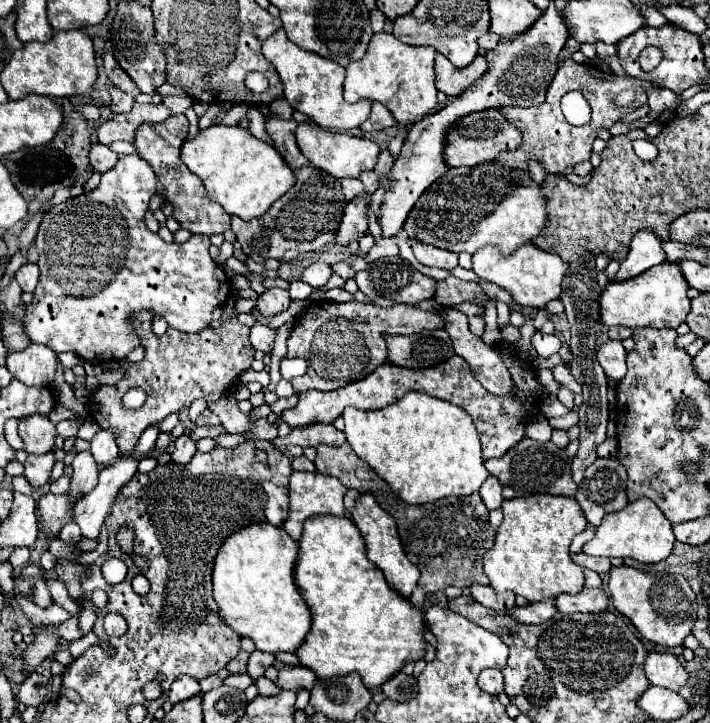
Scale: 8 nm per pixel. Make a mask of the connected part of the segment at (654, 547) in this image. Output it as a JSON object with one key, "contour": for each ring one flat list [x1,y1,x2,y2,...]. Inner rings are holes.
{"contour":[[642,497,634,503,628,503,622,511,604,515,600,527,596,529,594,539,590,539,582,551,586,555,596,557,630,557,640,563,658,563,664,561,674,545,674,533,672,523,666,519,666,515,656,507,654,501]]}

